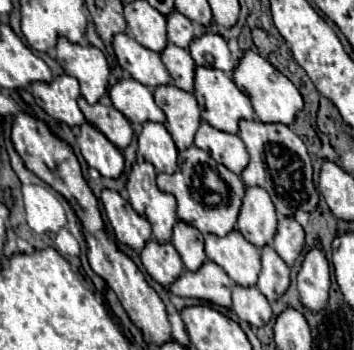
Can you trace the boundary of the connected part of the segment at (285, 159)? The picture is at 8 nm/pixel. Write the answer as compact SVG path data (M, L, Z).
M242 120L238 136L246 144L246 150L250 156L246 170L242 170L240 174L244 184L262 186L270 194L280 218L292 216L296 208L310 212L318 206L318 194L312 184L312 162L310 162L308 150L302 138L296 132L292 132L290 126L266 124L258 120Z

